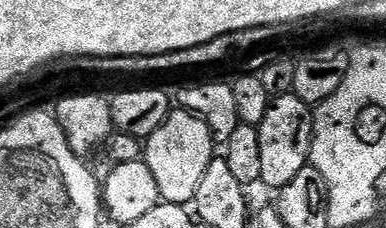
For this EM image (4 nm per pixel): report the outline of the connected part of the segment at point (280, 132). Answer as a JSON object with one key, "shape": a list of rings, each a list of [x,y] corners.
{"shape":[[[292,94],[279,96],[269,101],[269,109],[263,122],[256,125],[259,134],[259,166],[263,169],[260,178],[262,185],[273,190],[287,186],[295,179],[295,174],[310,163],[309,155],[313,145],[313,113],[310,105],[304,104]]]}

